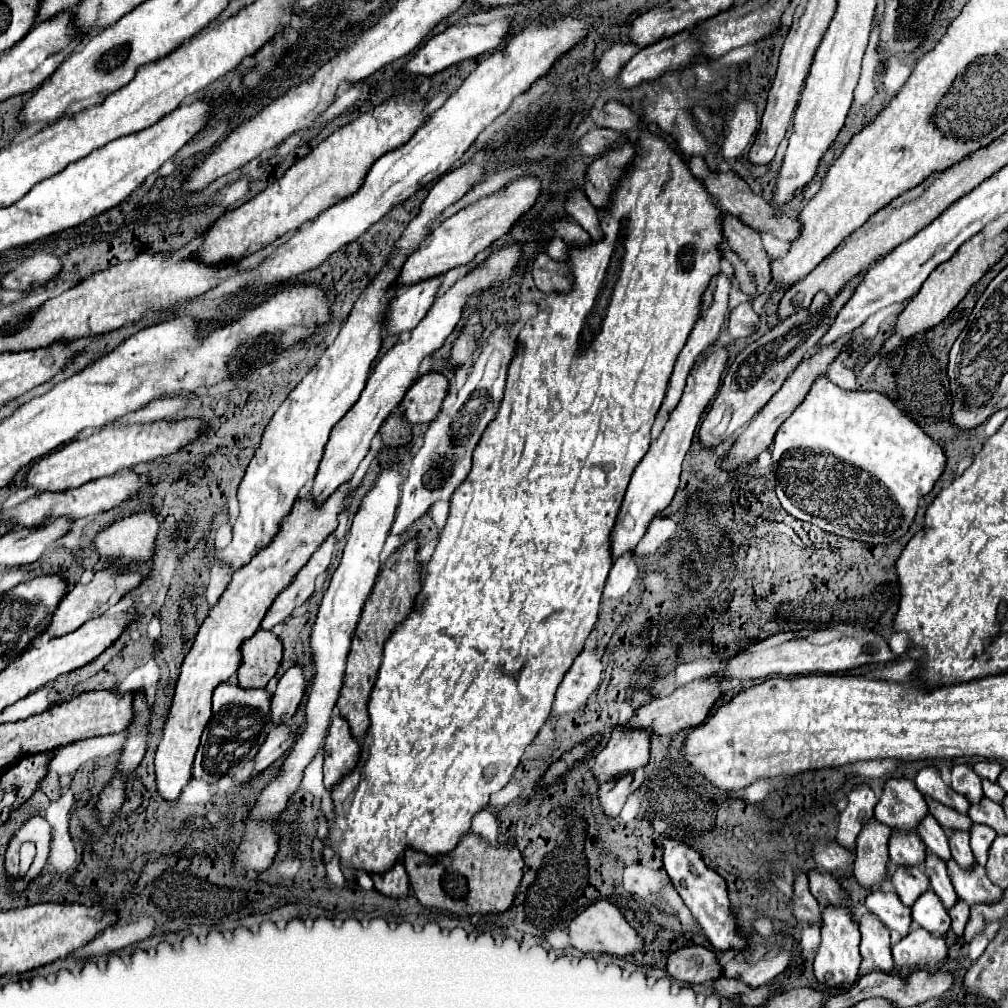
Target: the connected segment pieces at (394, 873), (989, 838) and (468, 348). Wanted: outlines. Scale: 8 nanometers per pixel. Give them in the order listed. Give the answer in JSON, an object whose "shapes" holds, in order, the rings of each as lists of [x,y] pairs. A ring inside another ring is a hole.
{"shapes":[[[[396,861],[386,873],[372,873],[374,889],[388,897],[406,897],[408,895],[408,873],[402,861]]],[[[974,823],[970,827],[970,847],[972,847],[972,853],[980,865],[986,865],[988,849],[994,839],[996,839],[996,831],[992,827],[978,825],[978,823]]],[[[472,313],[468,319],[468,325],[462,329],[462,335],[454,343],[450,363],[452,365],[470,365],[472,355],[476,351],[476,341],[480,337],[482,325],[480,325],[480,313]]]]}

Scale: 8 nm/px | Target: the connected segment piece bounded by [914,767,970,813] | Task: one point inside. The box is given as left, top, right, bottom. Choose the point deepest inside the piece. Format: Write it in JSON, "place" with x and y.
{"place":[928,780]}

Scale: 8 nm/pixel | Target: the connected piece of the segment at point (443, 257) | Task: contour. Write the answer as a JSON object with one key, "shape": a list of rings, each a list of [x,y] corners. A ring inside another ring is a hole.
{"shape":[[[528,175],[528,177],[520,177],[518,181],[512,181],[508,187],[504,187],[488,197],[482,197],[480,201],[476,201],[472,205],[466,205],[464,209],[460,209],[452,217],[448,217],[440,227],[436,227],[434,233],[408,257],[396,283],[398,285],[418,283],[422,279],[442,275],[448,269],[454,269],[458,265],[470,263],[478,253],[482,253],[494,241],[498,241],[502,235],[506,235],[510,231],[510,227],[528,209],[534,207],[534,203],[540,197],[540,191],[542,191],[540,179],[534,175]]]}

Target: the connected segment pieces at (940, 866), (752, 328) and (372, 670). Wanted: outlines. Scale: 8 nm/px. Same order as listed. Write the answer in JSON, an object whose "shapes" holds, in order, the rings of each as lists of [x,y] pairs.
{"shapes":[[[[926,853],[924,869],[926,869],[926,873],[928,873],[932,891],[942,899],[944,907],[950,909],[950,907],[958,901],[958,895],[956,895],[956,891],[954,891],[954,887],[952,887],[952,881],[950,881],[950,877],[948,877],[946,863],[944,863],[942,859],[938,859],[934,853]]],[[[740,303],[730,311],[728,317],[728,335],[732,339],[744,339],[756,333],[760,327],[760,315],[752,309],[752,303]]],[[[408,541],[404,547],[400,547],[396,553],[390,555],[390,559],[386,561],[386,565],[378,577],[378,583],[376,583],[370,599],[364,605],[362,619],[360,619],[356,635],[352,639],[352,651],[350,651],[348,663],[346,663],[344,685],[342,685],[342,693],[340,693],[336,705],[340,709],[340,715],[348,721],[350,733],[358,743],[364,741],[364,735],[370,727],[368,699],[370,699],[370,693],[376,683],[380,663],[382,663],[382,647],[388,641],[388,637],[394,633],[394,629],[402,621],[406,621],[406,617],[412,613],[416,595],[422,589],[420,565],[416,563],[416,551],[418,551],[418,541]]]]}

